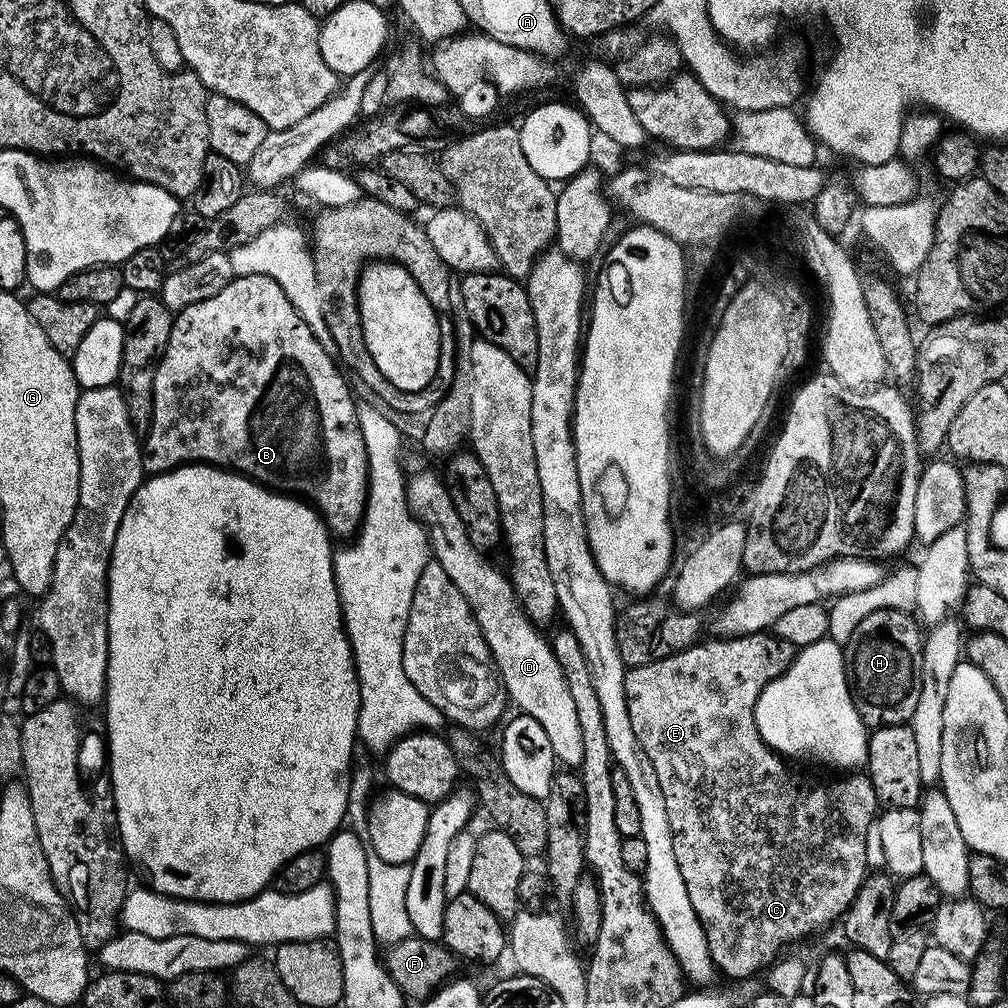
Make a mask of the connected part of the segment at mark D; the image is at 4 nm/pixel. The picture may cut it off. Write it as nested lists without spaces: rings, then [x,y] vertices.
[[[416,472],[413,476],[411,473],[406,483],[408,508],[424,527],[435,563],[446,570],[446,578],[450,578],[462,598],[466,598],[490,650],[491,663],[499,675],[507,699],[511,703],[513,700],[521,713],[538,720],[550,738],[553,754],[565,769],[579,769],[582,762],[582,730],[578,727],[578,709],[574,707],[570,686],[566,686],[562,666],[558,666],[558,658],[554,658],[549,637],[540,633],[543,631],[532,623],[521,608],[511,579],[505,573],[503,576],[488,561],[491,559],[485,553],[474,550],[470,534],[466,534],[466,526],[462,526],[462,518],[458,518],[458,510],[454,510],[448,485],[437,473],[436,476],[432,472]]]

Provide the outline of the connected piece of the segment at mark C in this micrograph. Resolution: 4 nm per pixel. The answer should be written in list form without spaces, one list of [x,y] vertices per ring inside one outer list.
[[[767,631],[711,639],[697,642],[691,648],[684,648],[681,652],[662,658],[658,662],[650,662],[646,667],[628,668],[624,674],[624,689],[626,690],[626,702],[632,727],[635,724],[652,724],[652,710],[668,706],[666,692],[674,692],[676,702],[688,702],[688,710],[714,710],[714,714],[710,712],[710,716],[706,716],[706,712],[700,716],[702,720],[700,720],[698,740],[704,740],[704,746],[698,744],[698,754],[692,756],[692,760],[686,760],[686,764],[678,764],[676,772],[672,768],[664,768],[664,770],[660,770],[659,774],[658,770],[654,770],[654,774],[658,776],[658,786],[662,786],[662,798],[666,798],[666,818],[670,818],[671,836],[674,838],[674,854],[678,861],[678,868],[682,873],[682,880],[686,885],[686,892],[690,897],[690,906],[694,906],[694,914],[698,914],[698,922],[706,934],[710,958],[716,963],[717,973],[721,977],[729,976],[732,980],[744,980],[747,976],[754,975],[759,968],[767,969],[781,955],[779,952],[787,944],[792,944],[795,940],[800,940],[803,936],[818,931],[823,924],[830,923],[835,916],[836,919],[843,917],[869,871],[867,868],[870,824],[872,820],[877,819],[878,801],[872,781],[864,774],[848,774],[845,775],[848,776],[845,780],[828,780],[825,784],[811,784],[808,780],[799,780],[784,765],[787,764],[785,757],[768,747],[768,743],[758,734],[756,703],[762,690],[766,690],[766,686],[770,682],[777,680],[792,665],[794,652],[791,647],[785,646],[775,635],[769,634]]]

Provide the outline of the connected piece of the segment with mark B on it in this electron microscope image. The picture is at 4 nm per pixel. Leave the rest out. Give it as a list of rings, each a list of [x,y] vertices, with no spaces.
[[[258,274],[237,276],[224,289],[218,290],[214,298],[206,298],[206,302],[194,302],[194,306],[186,306],[186,310],[175,313],[170,330],[170,342],[154,374],[154,410],[150,426],[146,429],[145,436],[148,437],[143,437],[140,454],[145,473],[170,472],[182,464],[202,463],[226,468],[240,473],[241,476],[257,480],[266,488],[285,494],[295,494],[307,500],[323,516],[329,533],[337,537],[338,535],[348,536],[344,538],[355,537],[360,530],[360,523],[364,521],[364,507],[368,501],[368,463],[366,446],[362,442],[362,430],[356,413],[358,404],[357,401],[352,401],[352,392],[348,389],[347,379],[349,380],[349,377],[342,371],[333,353],[322,347],[318,338],[314,338],[310,326],[301,318],[298,310],[294,310],[290,298],[286,298],[286,290],[282,290],[282,286],[274,282],[274,278]]]

